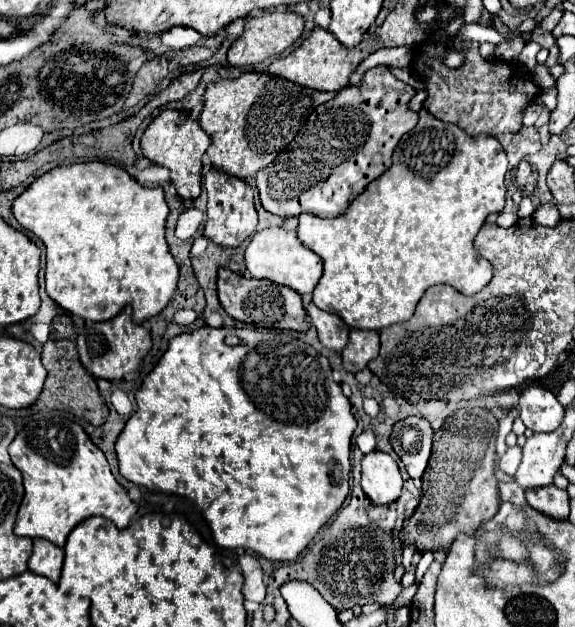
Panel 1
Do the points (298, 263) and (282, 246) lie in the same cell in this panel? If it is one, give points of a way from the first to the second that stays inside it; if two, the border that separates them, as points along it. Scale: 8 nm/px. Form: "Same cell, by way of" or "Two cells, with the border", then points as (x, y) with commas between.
Same cell, by way of (296, 267)

